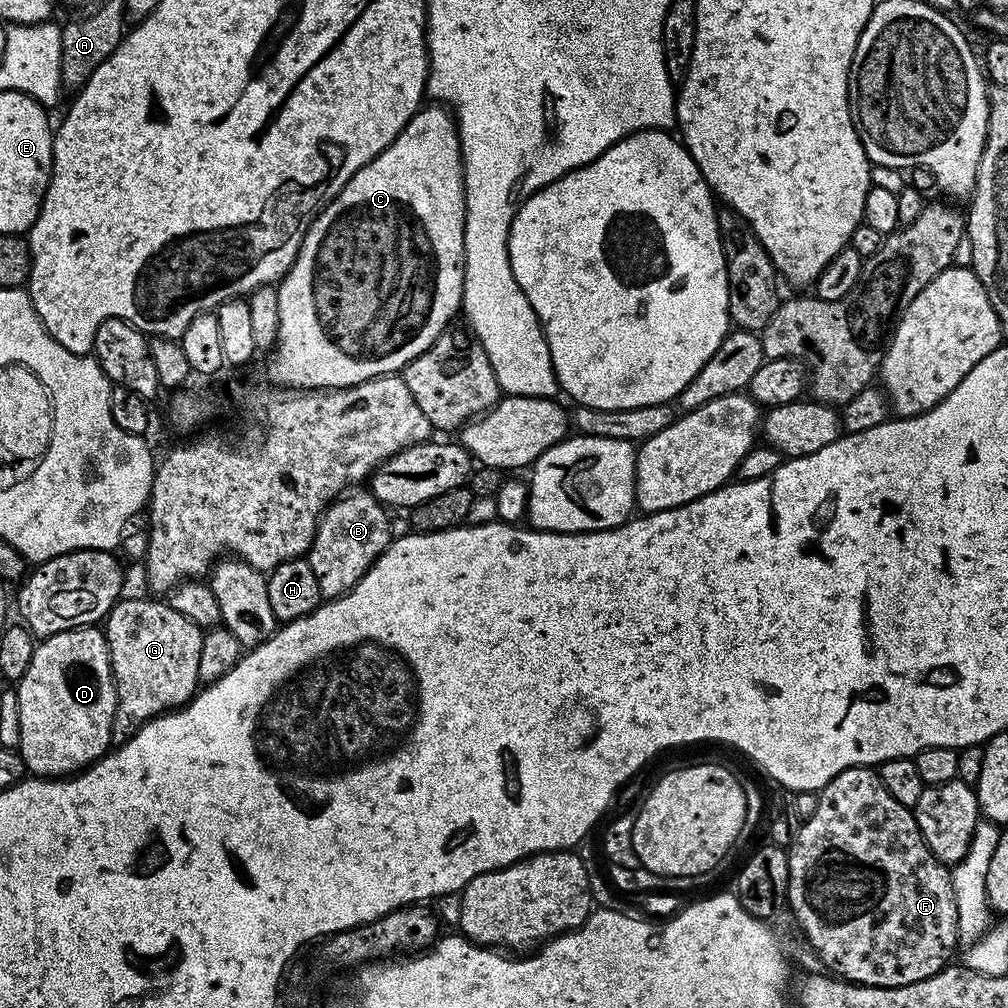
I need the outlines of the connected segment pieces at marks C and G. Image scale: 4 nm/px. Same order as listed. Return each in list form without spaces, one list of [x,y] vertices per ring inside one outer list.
[[[424,106],[413,114],[392,145],[362,166],[362,170],[355,172],[350,182],[342,186],[340,193],[312,217],[290,270],[276,288],[280,325],[276,346],[271,353],[272,361],[268,364],[268,376],[272,379],[269,381],[273,385],[288,390],[331,390],[349,388],[376,376],[399,373],[414,358],[418,358],[418,354],[425,352],[453,323],[452,315],[461,311],[464,298],[464,164],[460,161],[460,135],[453,113],[444,106],[432,107],[436,108]]]
[[[140,596],[121,598],[116,601],[102,624],[102,631],[108,643],[112,677],[116,687],[116,709],[112,723],[112,742],[119,746],[131,738],[142,725],[156,716],[183,708],[201,687],[198,678],[198,657],[202,654],[204,632],[186,614],[178,614],[163,599],[143,600]]]

